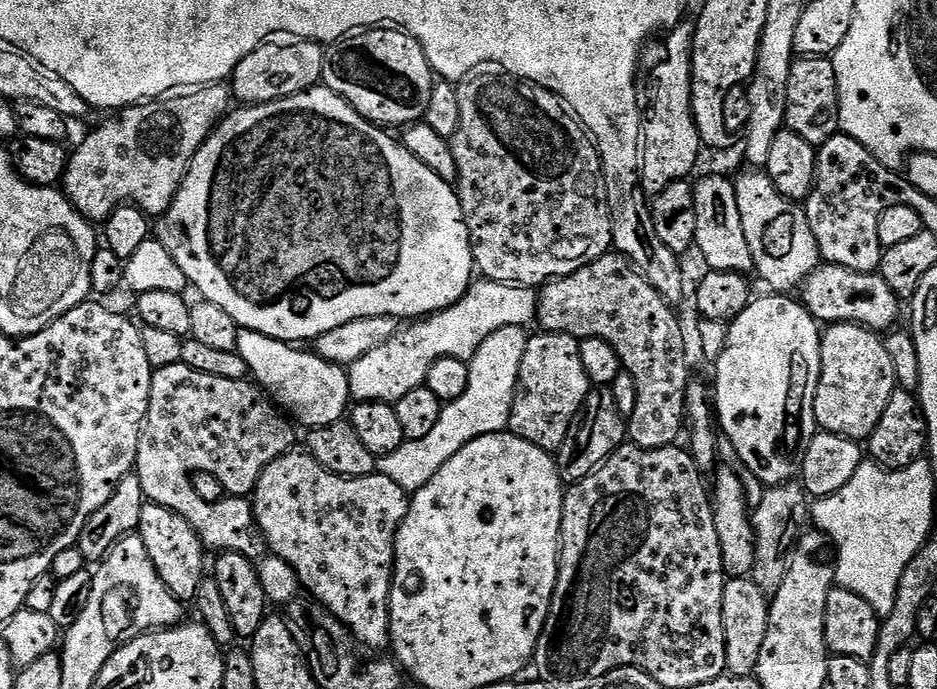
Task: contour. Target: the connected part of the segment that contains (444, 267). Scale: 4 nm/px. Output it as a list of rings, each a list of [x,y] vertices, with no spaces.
[[[323,86],[309,88],[307,92],[293,96],[283,96],[281,100],[269,104],[237,107],[217,124],[192,159],[170,210],[155,221],[155,239],[160,240],[174,262],[182,266],[182,274],[186,274],[189,285],[197,288],[203,299],[226,310],[237,326],[266,334],[275,340],[287,340],[293,346],[304,342],[300,340],[314,342],[326,334],[326,330],[346,326],[346,322],[354,322],[354,318],[427,318],[433,312],[457,304],[468,293],[474,279],[472,243],[455,187],[438,178],[434,170],[422,166],[414,154],[405,150],[403,143],[396,141],[395,144],[388,136],[391,135],[385,129],[359,116],[342,97]]]

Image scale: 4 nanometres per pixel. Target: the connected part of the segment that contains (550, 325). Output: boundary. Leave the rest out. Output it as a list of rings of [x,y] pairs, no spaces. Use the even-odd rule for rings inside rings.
[[[609,254],[589,264],[581,264],[574,274],[560,280],[549,280],[539,289],[535,323],[546,332],[570,334],[582,341],[602,338],[610,342],[620,359],[620,367],[634,378],[638,386],[638,406],[626,417],[626,436],[639,448],[671,448],[681,439],[685,427],[684,399],[690,383],[688,377],[688,348],[684,345],[684,328],[676,317],[677,309],[650,286],[650,282],[625,256]]]

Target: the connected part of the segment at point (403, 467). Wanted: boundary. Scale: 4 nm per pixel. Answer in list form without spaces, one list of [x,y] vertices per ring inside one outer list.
[[[514,326],[494,330],[494,334],[490,334],[490,338],[486,338],[486,342],[482,342],[482,346],[478,346],[474,358],[468,364],[468,385],[462,398],[447,401],[441,407],[438,423],[430,429],[430,434],[417,440],[405,440],[402,446],[398,446],[398,450],[394,450],[394,454],[379,457],[379,475],[390,478],[390,482],[402,486],[402,490],[406,493],[417,492],[422,490],[422,486],[426,486],[426,482],[430,482],[430,478],[434,478],[434,474],[438,474],[438,470],[442,470],[442,466],[446,466],[446,462],[450,462],[450,458],[454,458],[454,454],[458,454],[458,450],[462,450],[462,446],[474,442],[474,438],[482,438],[486,434],[505,431],[512,413],[518,370],[522,366],[522,354],[526,354],[528,338],[529,333],[525,329]]]

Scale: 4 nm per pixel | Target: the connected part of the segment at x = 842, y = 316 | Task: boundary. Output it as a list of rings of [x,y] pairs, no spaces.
[[[821,263],[809,276],[805,276],[803,292],[802,303],[816,321],[828,326],[860,324],[877,334],[887,333],[895,325],[892,323],[899,318],[902,307],[900,297],[894,294],[894,290],[890,290],[890,286],[886,286],[884,279],[875,271],[855,272],[837,264]]]

